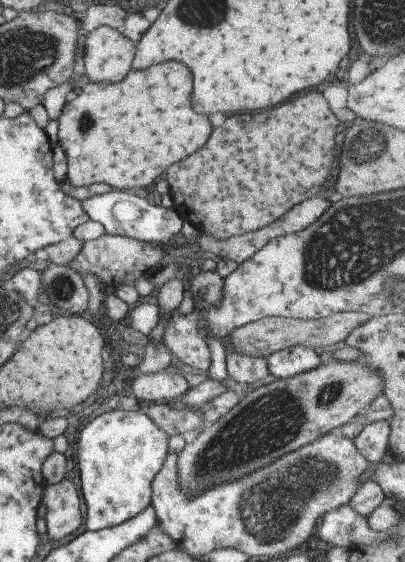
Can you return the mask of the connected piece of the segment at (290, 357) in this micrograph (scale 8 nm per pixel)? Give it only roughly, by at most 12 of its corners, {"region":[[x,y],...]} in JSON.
{"region":[[302,346],[267,356],[278,379],[322,365],[318,352]]}

